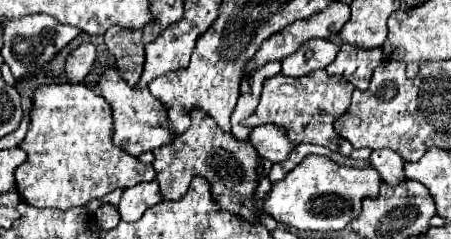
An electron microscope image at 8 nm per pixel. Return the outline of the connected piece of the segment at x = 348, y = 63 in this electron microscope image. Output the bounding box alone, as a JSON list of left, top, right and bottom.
[326,45,382,89]

